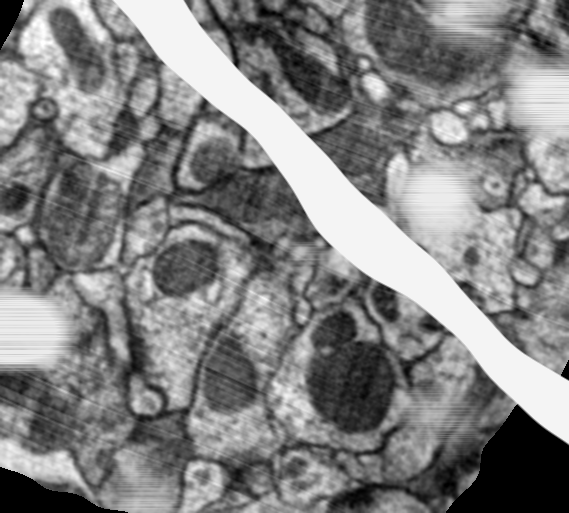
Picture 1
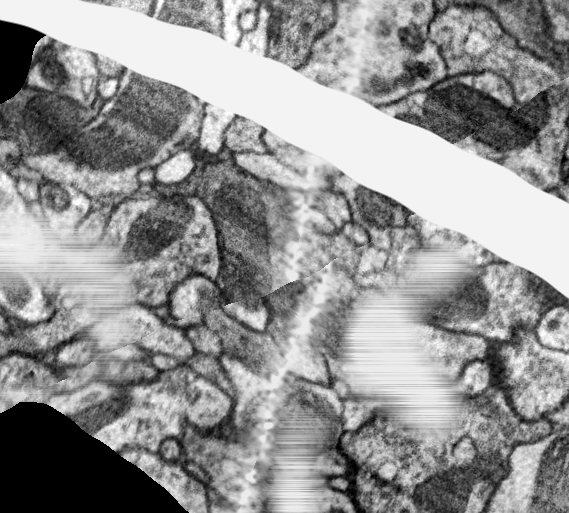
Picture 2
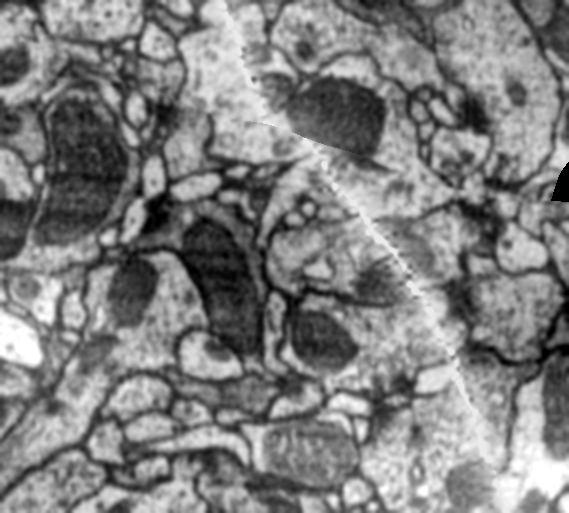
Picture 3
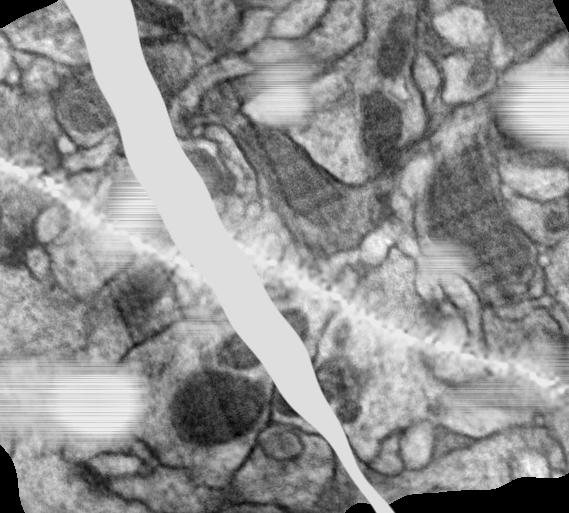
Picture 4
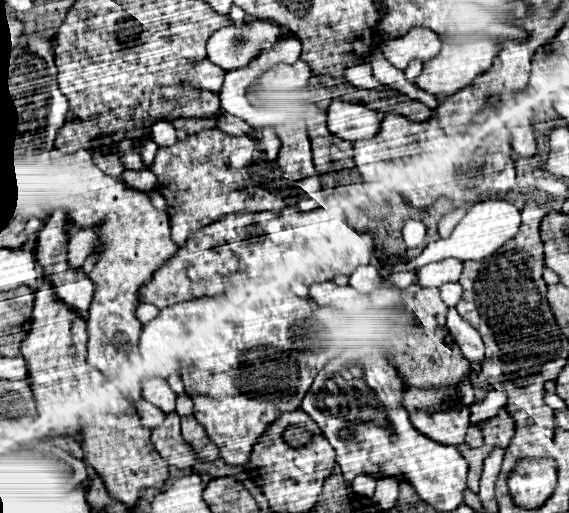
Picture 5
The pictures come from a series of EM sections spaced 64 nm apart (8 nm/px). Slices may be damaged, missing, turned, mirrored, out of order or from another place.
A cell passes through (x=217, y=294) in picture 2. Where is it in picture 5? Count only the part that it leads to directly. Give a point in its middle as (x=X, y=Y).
(x=352, y=122)

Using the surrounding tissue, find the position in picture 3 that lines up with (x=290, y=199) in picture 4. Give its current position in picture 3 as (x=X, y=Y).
(x=240, y=273)

